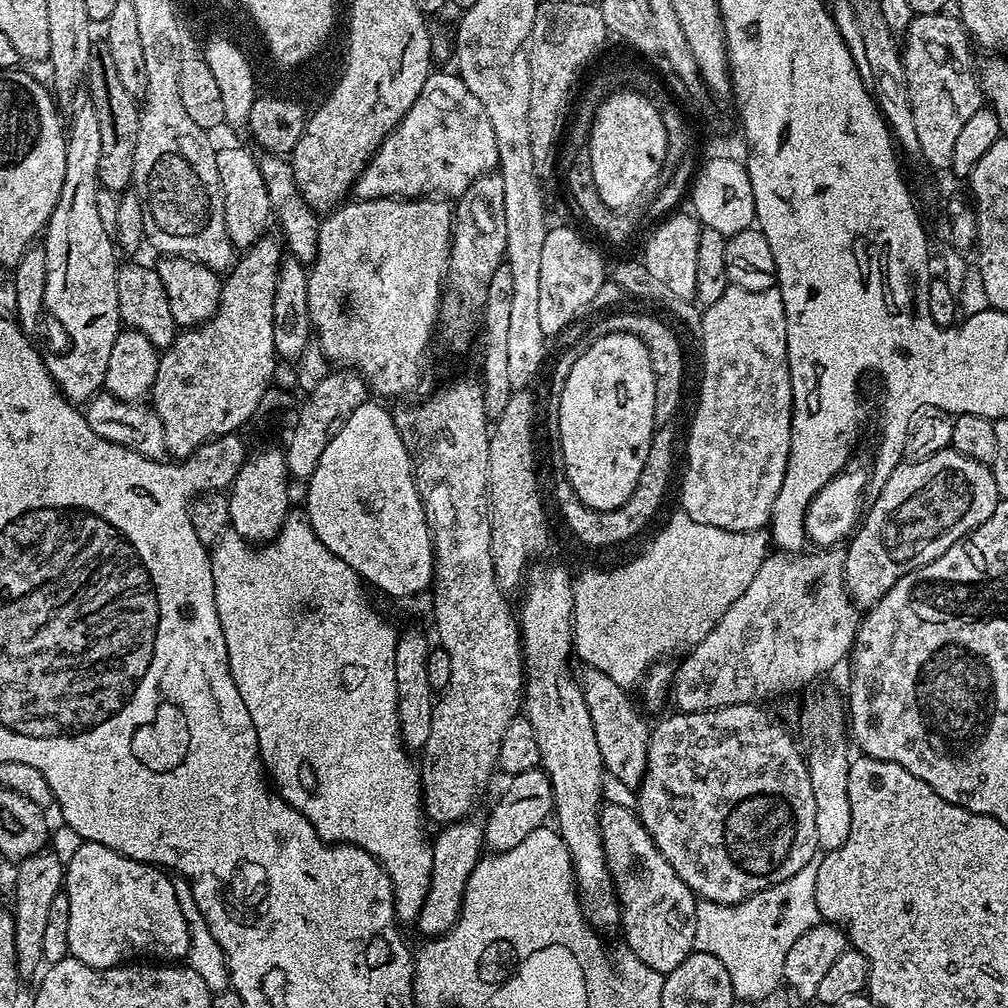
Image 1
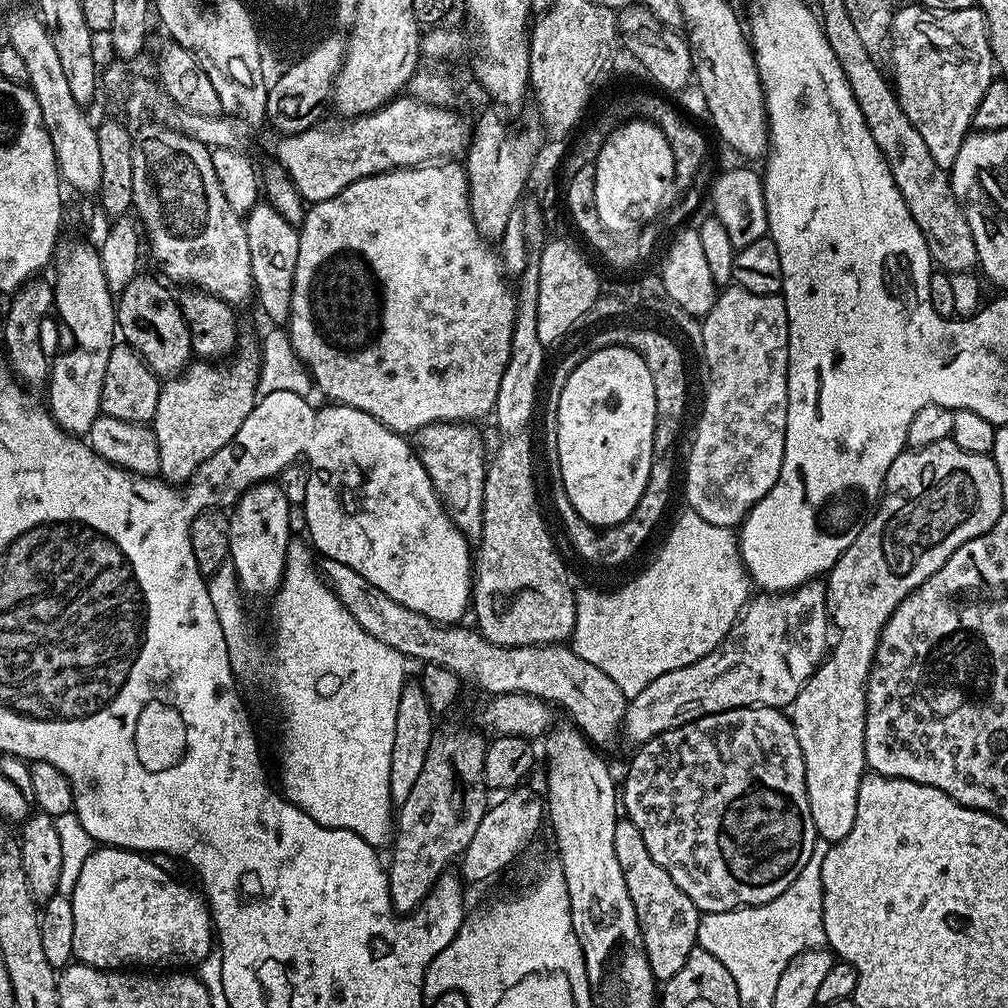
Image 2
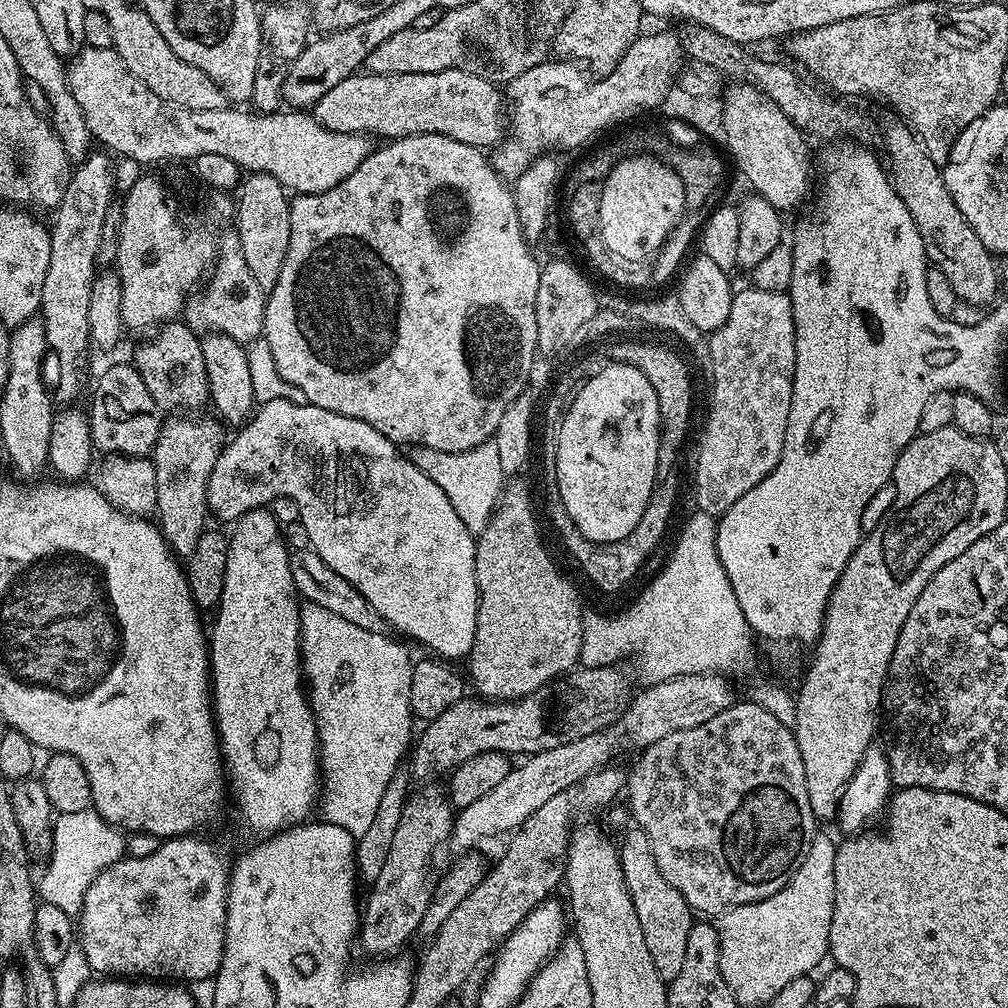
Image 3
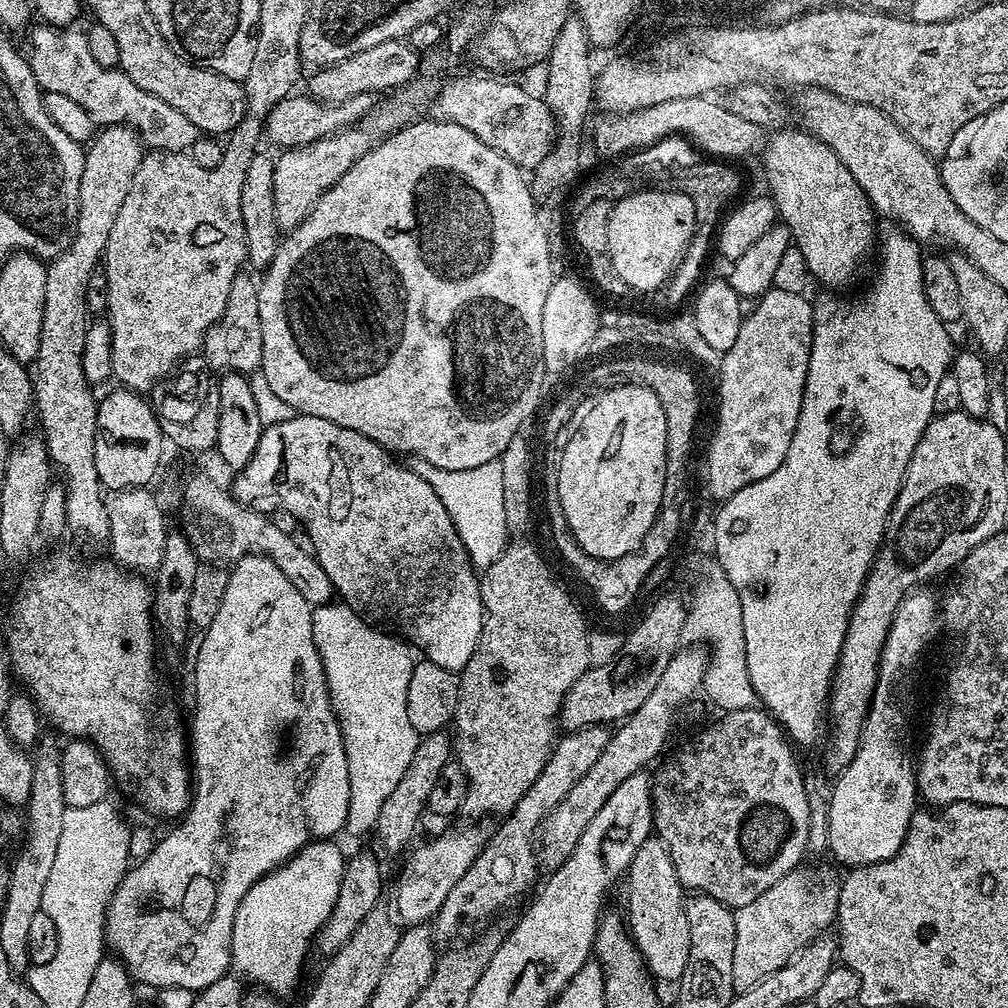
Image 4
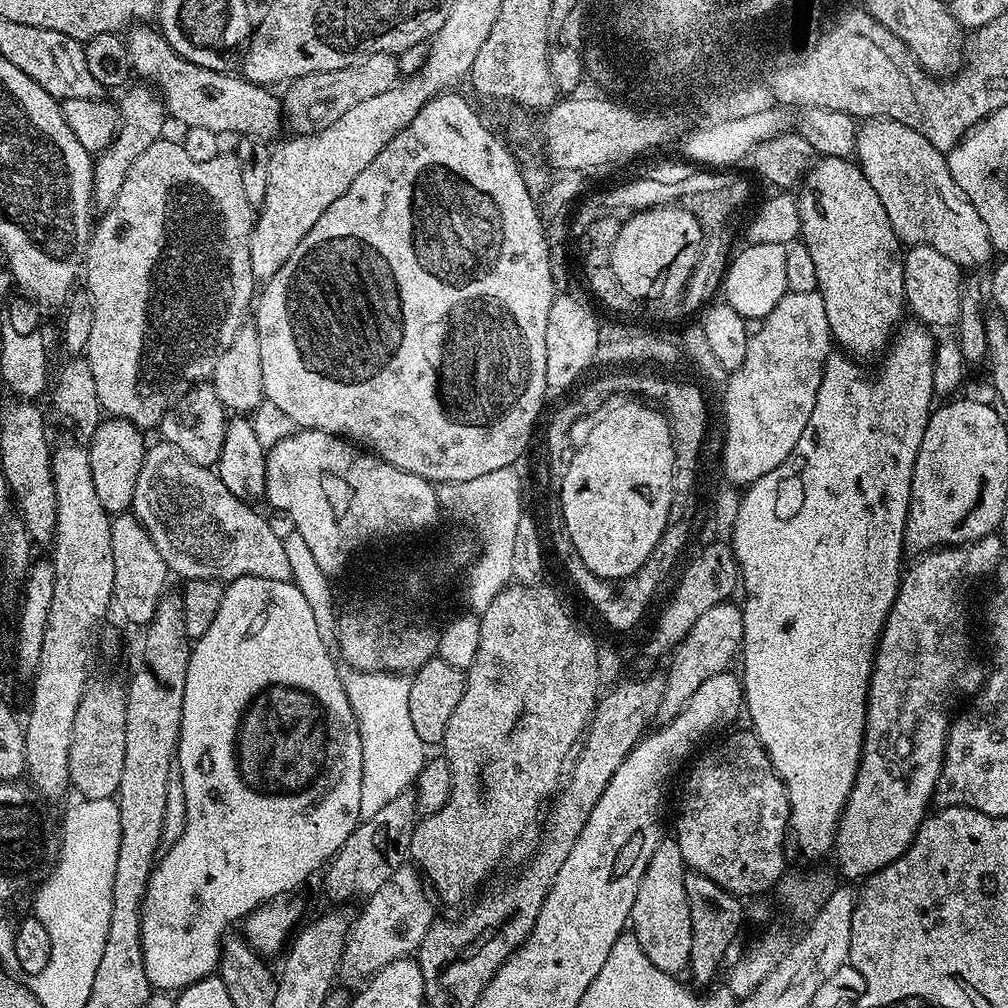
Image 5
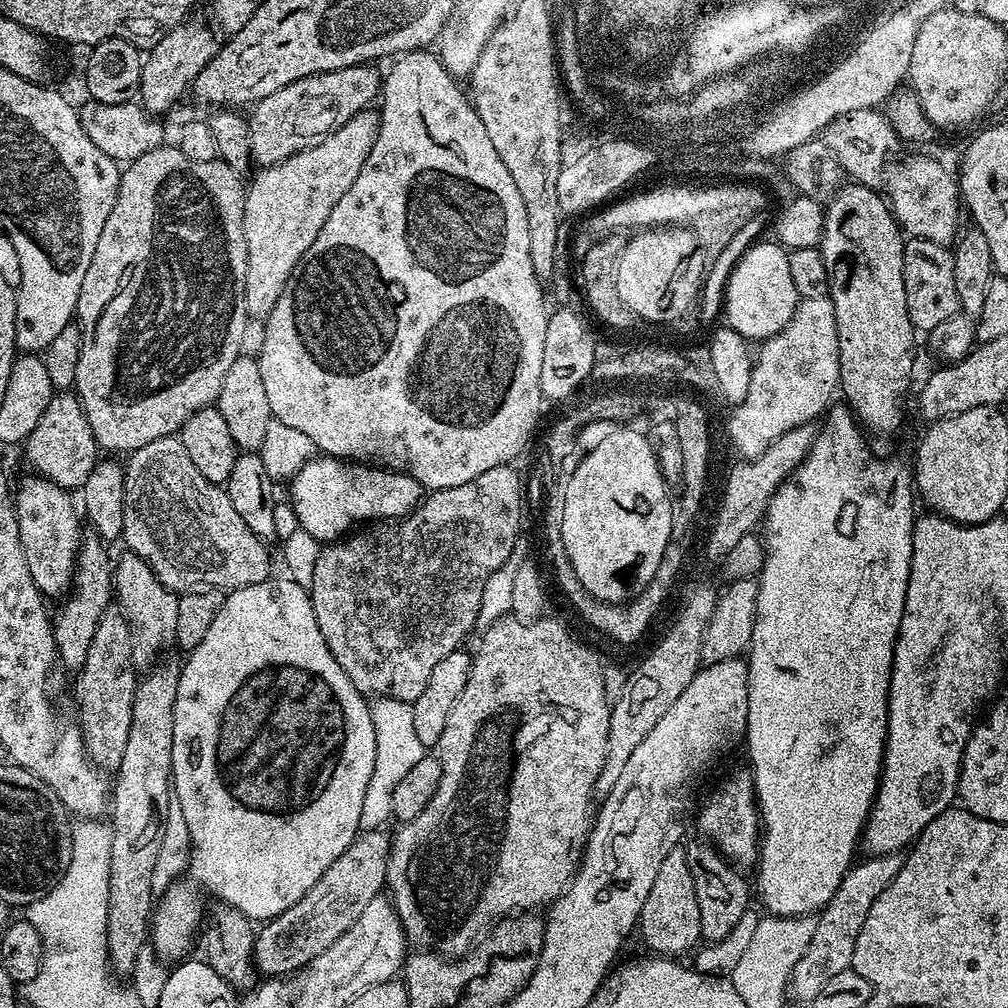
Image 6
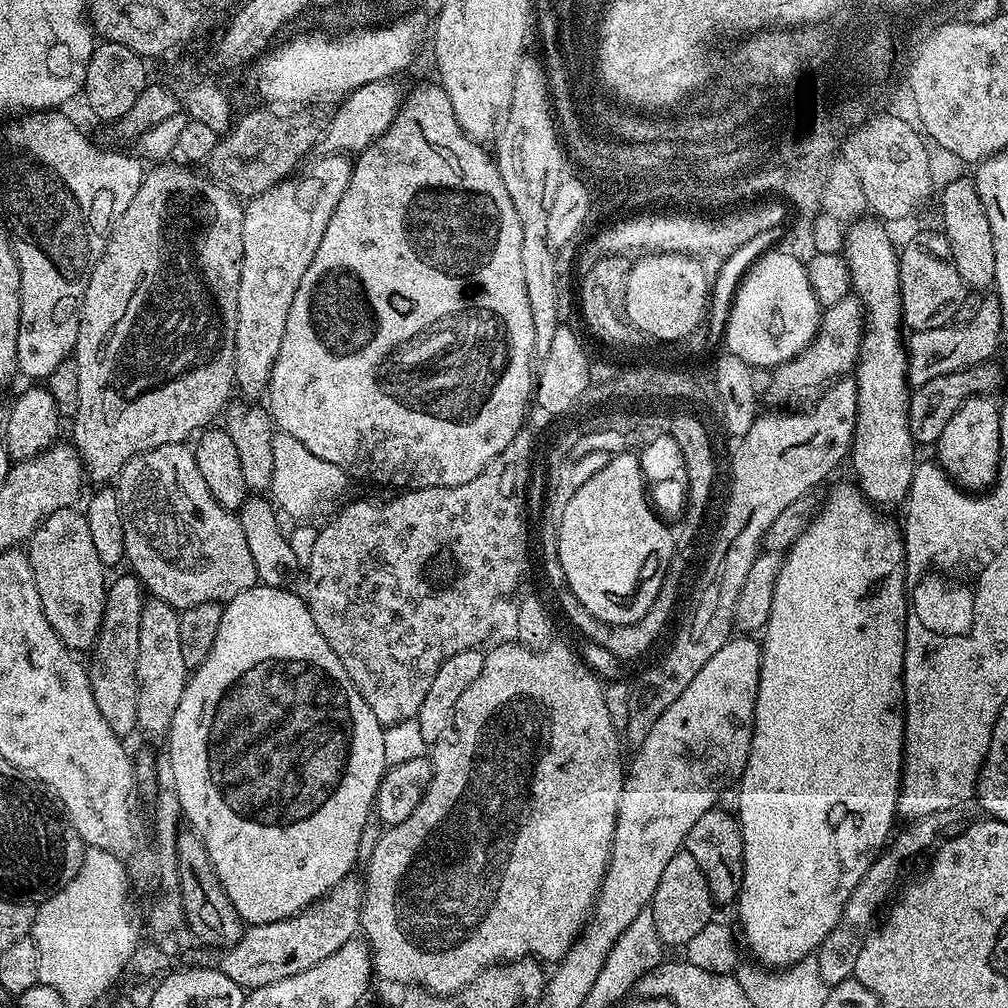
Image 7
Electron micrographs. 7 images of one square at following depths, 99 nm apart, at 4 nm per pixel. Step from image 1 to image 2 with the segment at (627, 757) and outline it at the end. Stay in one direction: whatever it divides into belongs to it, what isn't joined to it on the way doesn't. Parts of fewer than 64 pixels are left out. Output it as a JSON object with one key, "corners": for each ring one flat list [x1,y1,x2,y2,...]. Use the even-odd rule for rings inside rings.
{"corners":[[324,558,319,561,318,568,350,618,354,618,354,622,358,622,366,634,374,634,378,642,386,642,386,646,398,650,405,658,412,659,413,656,420,660,421,665,442,666,459,676,461,681,468,683,469,680,482,691,488,692,484,694,501,696,517,692,537,696,552,706,561,704,572,715,571,723,593,745,601,746,615,732,617,735,621,731,629,697,624,696,615,682,598,670,598,666,586,662,586,658,578,658,576,651,567,643,499,648,471,627,436,624,422,614,406,610,392,598,386,598,378,586,370,586,362,574,354,574,350,566,342,566,342,562]]}

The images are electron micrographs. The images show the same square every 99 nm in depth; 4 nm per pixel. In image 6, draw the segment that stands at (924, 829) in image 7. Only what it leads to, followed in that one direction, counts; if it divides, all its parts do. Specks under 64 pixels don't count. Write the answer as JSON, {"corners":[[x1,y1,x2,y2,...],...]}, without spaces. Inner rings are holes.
{"corners":[[891,852,885,856,872,856,853,863,852,867,842,878,838,890,834,890,834,898,819,913,817,929,814,938,811,939,804,956,794,966,791,983,790,996,794,1001,804,1000,810,1002,818,998,822,986,830,982,830,978,849,971,854,958,854,942,858,942,858,930,862,930,862,922,866,922,866,914,870,914,870,906,894,882,894,874,902,870,904,856,899,852]]}

